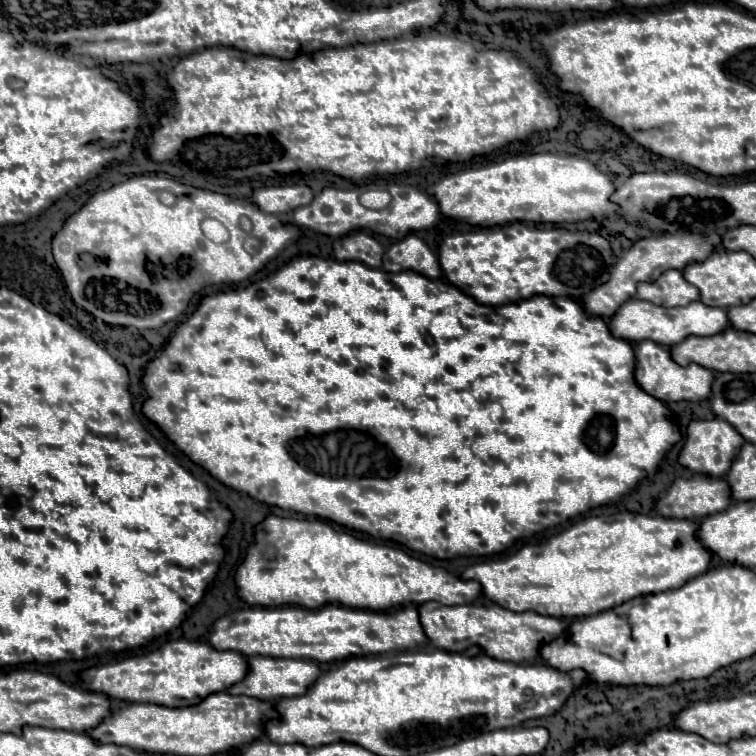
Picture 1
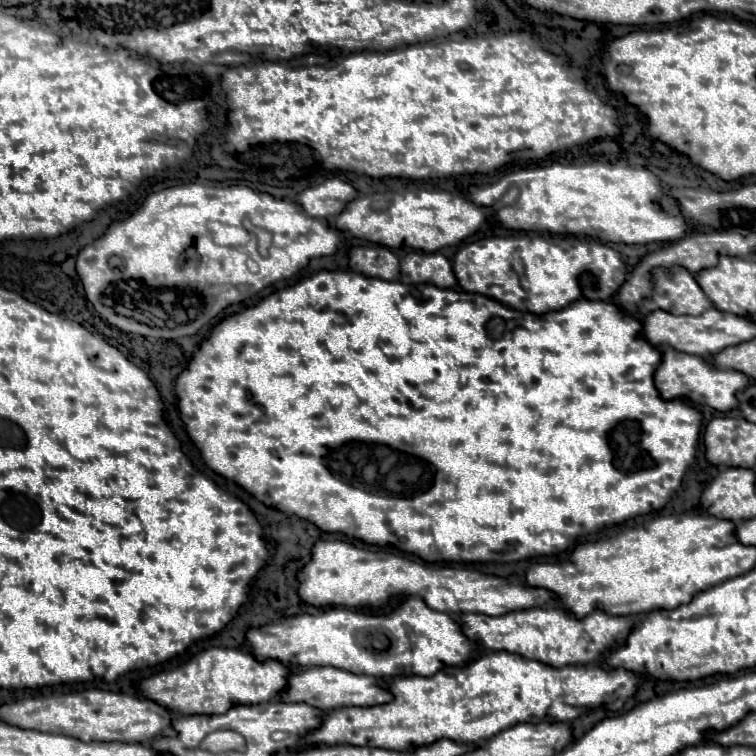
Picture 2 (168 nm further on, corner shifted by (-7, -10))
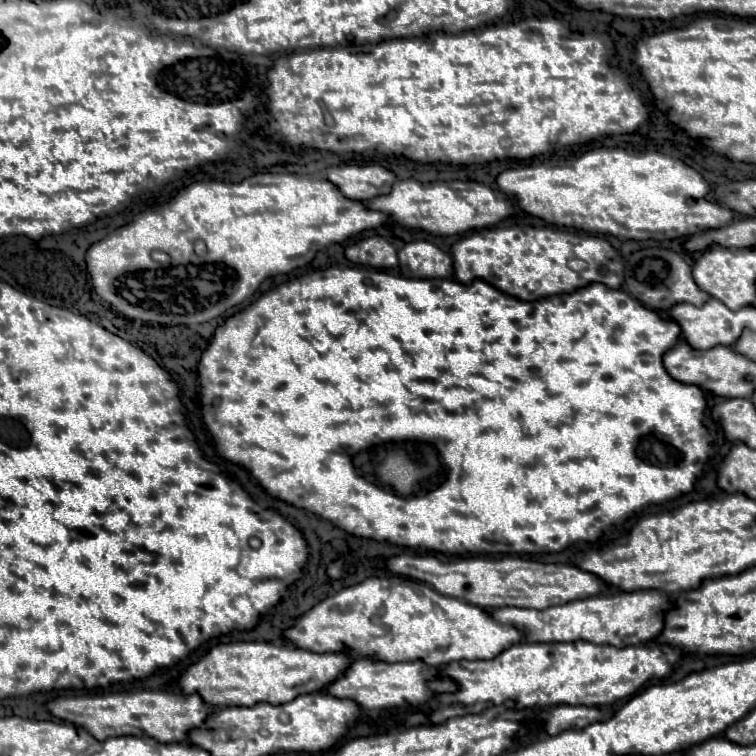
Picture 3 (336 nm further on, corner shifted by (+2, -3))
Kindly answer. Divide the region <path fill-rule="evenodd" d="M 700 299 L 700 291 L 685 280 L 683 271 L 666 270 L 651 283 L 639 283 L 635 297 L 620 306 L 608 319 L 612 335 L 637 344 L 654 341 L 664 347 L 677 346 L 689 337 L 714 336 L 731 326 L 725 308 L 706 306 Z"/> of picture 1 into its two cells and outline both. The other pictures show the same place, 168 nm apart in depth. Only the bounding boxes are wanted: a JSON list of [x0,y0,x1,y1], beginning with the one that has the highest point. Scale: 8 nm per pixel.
[[635,270,700,307],[608,298,731,347]]

